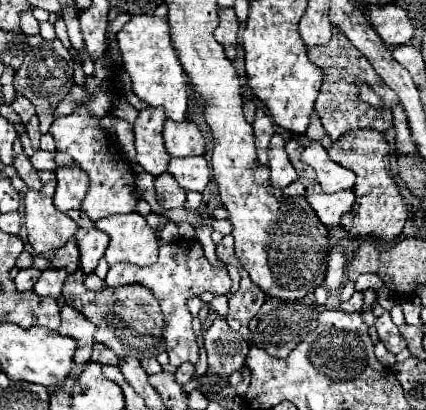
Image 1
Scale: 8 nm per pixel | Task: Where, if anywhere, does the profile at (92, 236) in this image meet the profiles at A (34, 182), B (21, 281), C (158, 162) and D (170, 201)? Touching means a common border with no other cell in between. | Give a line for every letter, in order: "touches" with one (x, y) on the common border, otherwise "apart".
A: apart
B: apart
C: apart
D: apart

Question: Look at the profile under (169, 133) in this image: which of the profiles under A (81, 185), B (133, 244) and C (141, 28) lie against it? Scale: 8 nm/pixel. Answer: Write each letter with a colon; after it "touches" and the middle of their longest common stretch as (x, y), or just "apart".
A: apart
B: apart
C: touches (175, 120)

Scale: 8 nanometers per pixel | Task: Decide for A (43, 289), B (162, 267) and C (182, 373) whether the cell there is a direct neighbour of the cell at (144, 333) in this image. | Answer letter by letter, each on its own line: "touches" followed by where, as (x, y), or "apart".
A: touches (63, 284)
B: touches (157, 301)
C: apart

